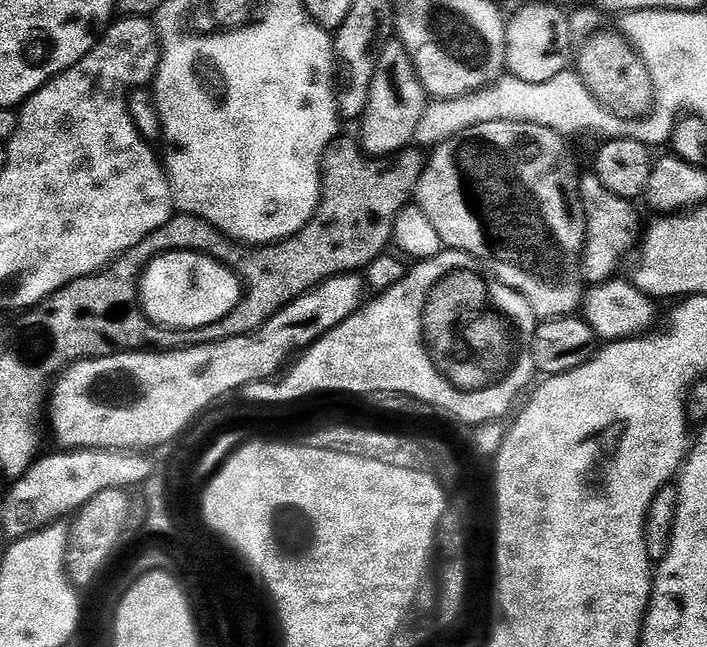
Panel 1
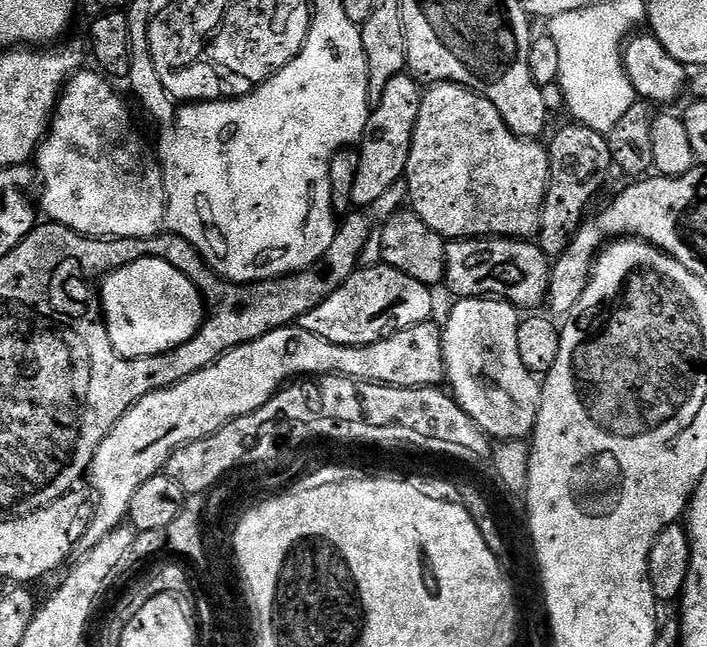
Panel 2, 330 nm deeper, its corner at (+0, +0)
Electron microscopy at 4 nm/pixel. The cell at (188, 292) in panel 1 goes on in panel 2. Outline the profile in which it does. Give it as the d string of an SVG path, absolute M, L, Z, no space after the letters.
M139 259L108 273L100 286L100 301L111 345L121 357L133 360L169 352L189 341L206 311L194 284L162 259Z

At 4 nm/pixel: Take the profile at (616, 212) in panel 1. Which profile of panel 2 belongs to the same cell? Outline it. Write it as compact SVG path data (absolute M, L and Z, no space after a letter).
M568 122L568 125L553 138L552 144L547 145L547 150L550 158L550 182L548 183L548 193L544 199L544 209L540 212L538 243L545 256L555 258L561 256L570 246L574 234L586 219L584 211L591 206L592 199L599 194L600 187L607 182L608 171L613 171L614 165L607 135L598 130L590 130L585 124Z

